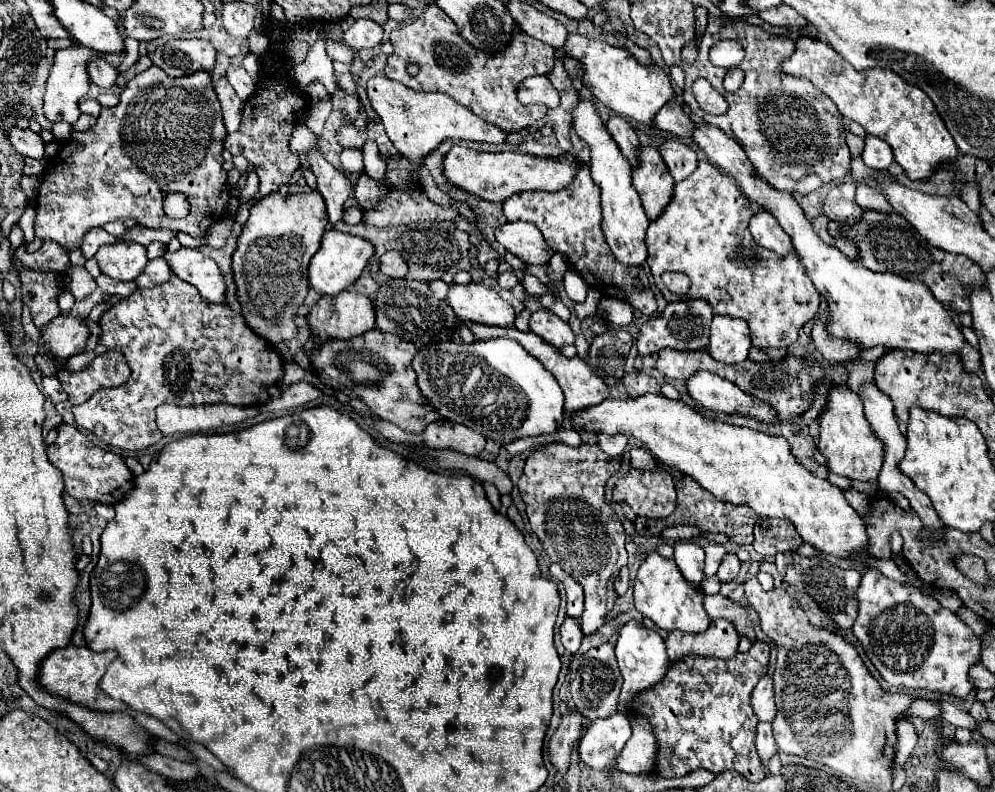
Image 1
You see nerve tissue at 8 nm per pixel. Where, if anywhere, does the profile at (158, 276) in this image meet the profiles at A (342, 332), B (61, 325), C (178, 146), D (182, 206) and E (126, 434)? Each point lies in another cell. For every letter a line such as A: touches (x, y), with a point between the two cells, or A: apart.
A: apart
B: apart
C: apart
D: apart
E: touches (155, 285)

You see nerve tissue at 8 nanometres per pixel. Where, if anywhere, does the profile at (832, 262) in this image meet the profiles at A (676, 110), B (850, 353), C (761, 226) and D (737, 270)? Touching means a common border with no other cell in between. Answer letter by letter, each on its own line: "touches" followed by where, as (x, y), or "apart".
A: touches (692, 131)
B: touches (838, 337)
C: touches (780, 226)
D: touches (806, 273)

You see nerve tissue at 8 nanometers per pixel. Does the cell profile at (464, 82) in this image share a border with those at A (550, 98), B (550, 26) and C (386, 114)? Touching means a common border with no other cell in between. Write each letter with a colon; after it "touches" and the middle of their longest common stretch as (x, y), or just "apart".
A: touches (529, 103)
B: touches (534, 37)
C: touches (452, 98)

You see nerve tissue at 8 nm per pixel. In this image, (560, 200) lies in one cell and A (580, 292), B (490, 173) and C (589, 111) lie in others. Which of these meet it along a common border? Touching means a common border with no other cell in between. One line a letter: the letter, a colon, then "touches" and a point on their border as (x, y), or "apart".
A: touches (579, 275)
B: touches (545, 190)
C: touches (602, 228)

